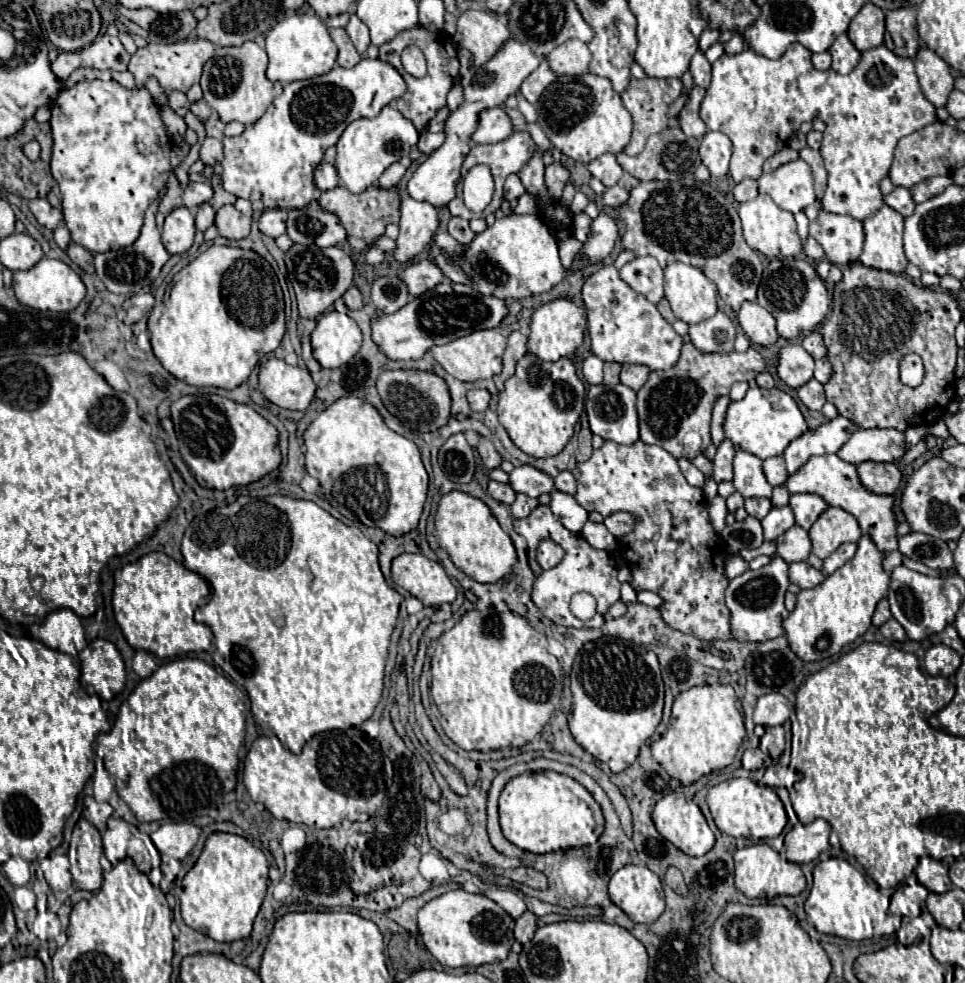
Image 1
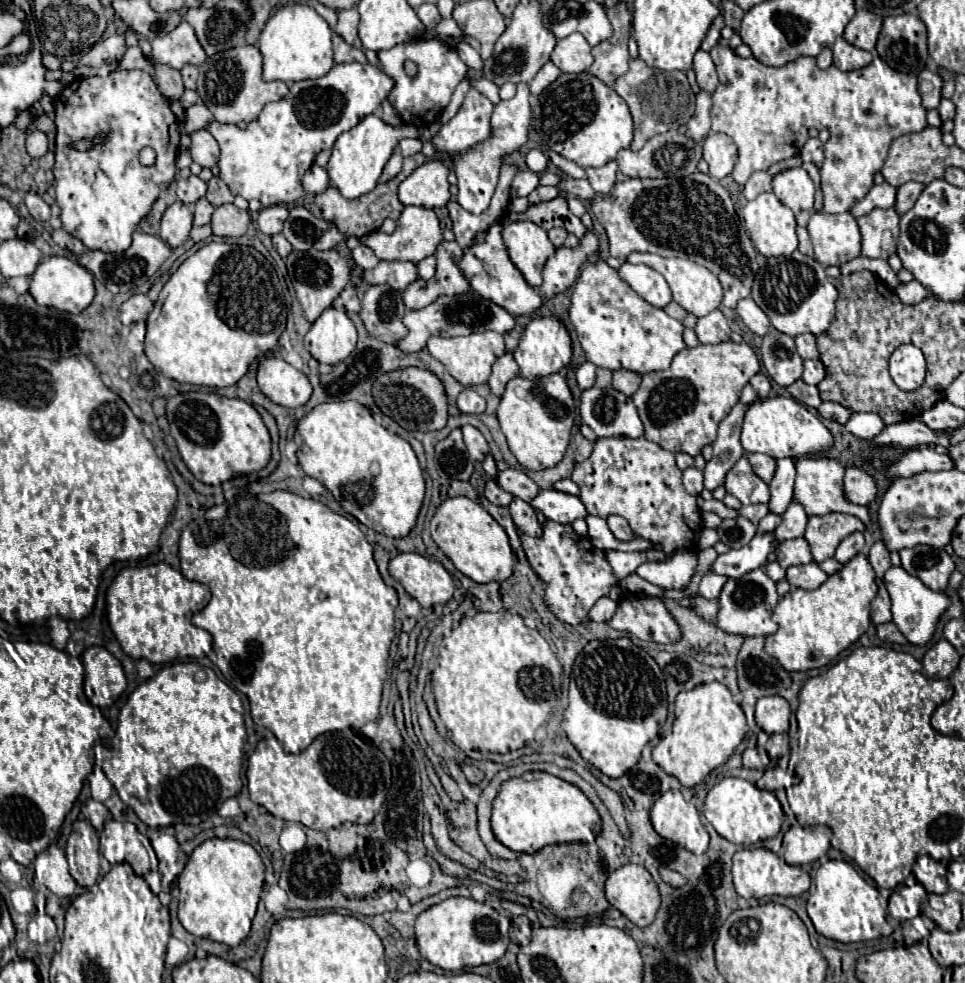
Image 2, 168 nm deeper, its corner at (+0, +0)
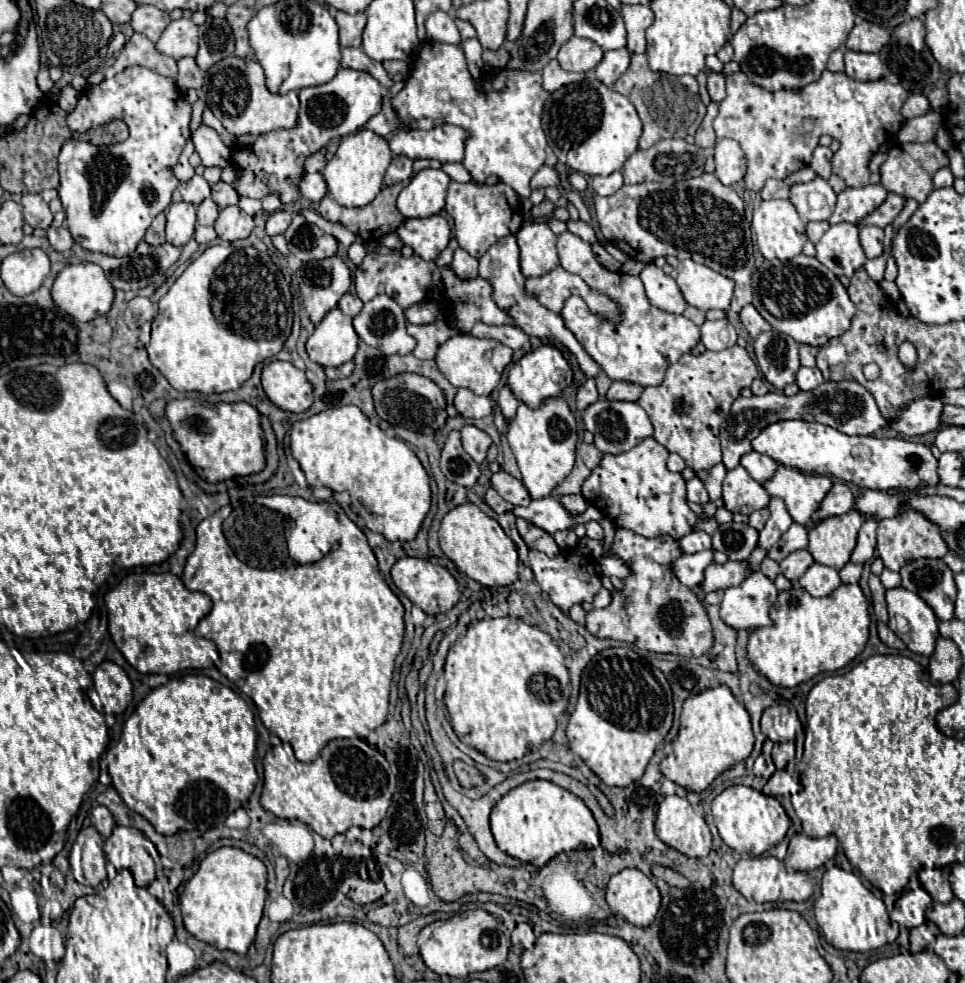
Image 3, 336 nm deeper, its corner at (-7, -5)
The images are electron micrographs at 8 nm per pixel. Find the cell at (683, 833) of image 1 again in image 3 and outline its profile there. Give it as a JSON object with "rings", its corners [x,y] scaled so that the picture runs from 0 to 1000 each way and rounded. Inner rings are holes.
{"rings":[[[703,809],[684,817],[680,849],[711,872],[732,872],[738,864],[738,847],[730,831],[719,827],[715,817]]]}

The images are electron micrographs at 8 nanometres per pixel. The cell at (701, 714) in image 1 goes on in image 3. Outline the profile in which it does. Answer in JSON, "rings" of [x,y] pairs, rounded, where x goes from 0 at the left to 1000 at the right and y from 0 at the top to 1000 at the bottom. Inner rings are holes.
{"rings":[[[752,697],[732,701],[721,709],[713,709],[705,727],[705,744],[696,756],[698,768],[690,770],[683,778],[687,788],[713,805],[730,805],[750,782],[771,774],[779,760],[781,748],[777,727],[769,715],[763,713]]]}

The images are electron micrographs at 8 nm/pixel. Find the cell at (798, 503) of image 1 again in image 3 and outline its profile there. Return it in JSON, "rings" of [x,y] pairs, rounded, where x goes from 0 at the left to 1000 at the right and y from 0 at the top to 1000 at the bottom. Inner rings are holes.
{"rings":[[[821,532],[819,538],[800,554],[800,558],[796,561],[796,567],[808,573],[821,561],[835,558],[835,556],[837,556],[837,538],[829,532]]]}

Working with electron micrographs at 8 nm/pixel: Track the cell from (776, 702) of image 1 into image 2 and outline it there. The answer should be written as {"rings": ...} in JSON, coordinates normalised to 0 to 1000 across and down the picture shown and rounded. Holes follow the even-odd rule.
{"rings":[[[795,708],[784,712],[782,720],[782,732],[795,747],[803,745],[816,745],[818,743],[818,728],[820,720],[818,714],[809,708]]]}

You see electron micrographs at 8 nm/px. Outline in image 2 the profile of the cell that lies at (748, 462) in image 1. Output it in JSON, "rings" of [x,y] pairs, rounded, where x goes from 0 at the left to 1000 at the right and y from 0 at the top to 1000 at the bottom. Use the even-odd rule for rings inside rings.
{"rings":[[[770,464],[751,484],[753,503],[762,505],[768,513],[795,513],[797,496],[795,492],[778,478],[774,466]]]}

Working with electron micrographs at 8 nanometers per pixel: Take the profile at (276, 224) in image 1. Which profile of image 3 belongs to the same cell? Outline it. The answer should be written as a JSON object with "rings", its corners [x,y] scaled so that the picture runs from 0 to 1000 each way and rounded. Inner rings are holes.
{"rings":[[[294,213],[284,215],[284,217],[278,221],[278,225],[276,225],[276,237],[278,237],[280,241],[292,239],[292,237],[298,233],[301,225],[303,225],[303,217],[301,217],[301,215],[294,215]]]}

